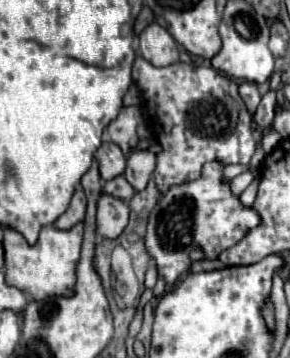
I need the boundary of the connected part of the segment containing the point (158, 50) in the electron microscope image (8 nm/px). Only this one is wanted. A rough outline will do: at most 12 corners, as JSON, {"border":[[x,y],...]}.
{"border":[[157,23],[139,35],[141,57],[155,67],[179,61],[175,39]]}

